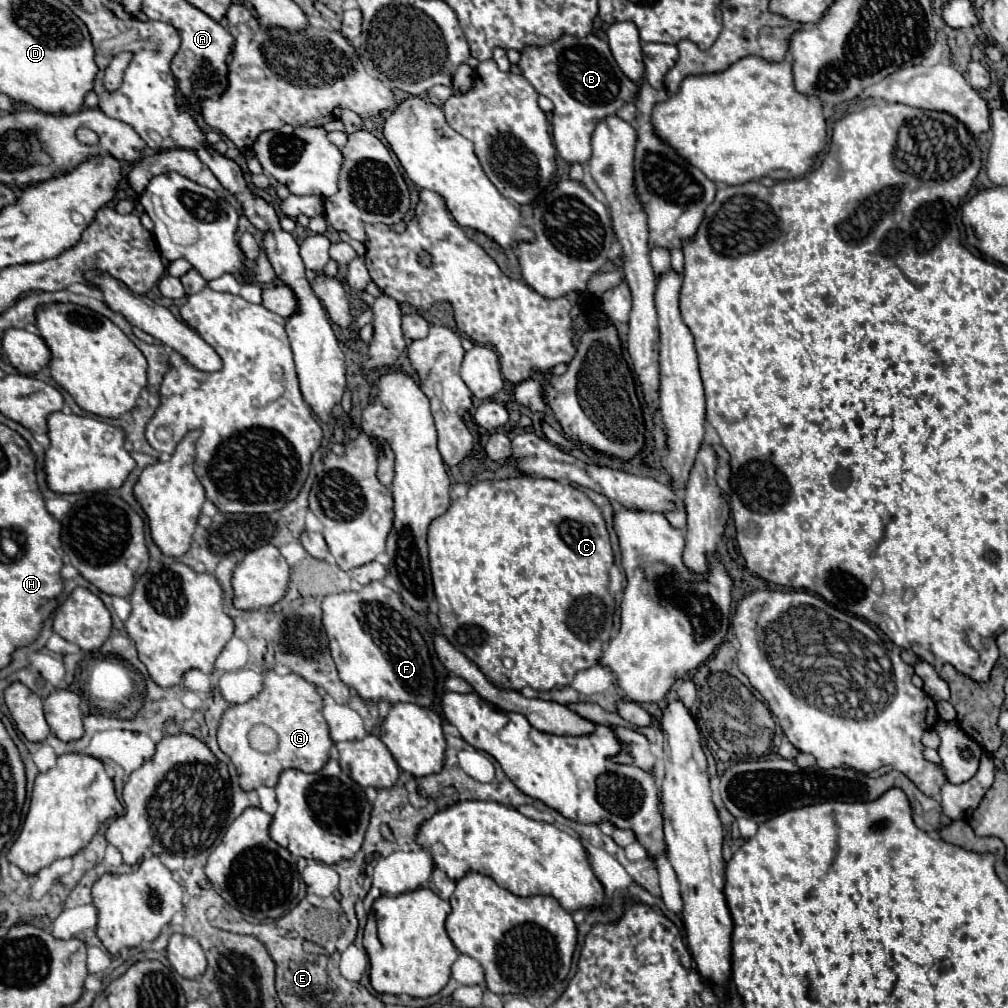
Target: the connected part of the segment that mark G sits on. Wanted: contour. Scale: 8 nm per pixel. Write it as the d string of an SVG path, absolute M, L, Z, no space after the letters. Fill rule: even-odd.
M269 670L265 672L265 684L263 690L259 692L259 696L255 696L253 700L245 702L245 704L237 704L237 706L229 706L221 718L219 730L217 730L217 742L219 748L229 756L229 760L235 764L237 774L239 774L239 786L249 792L255 790L259 786L275 786L277 778L283 770L287 768L297 768L303 772L319 772L325 762L329 760L329 750L331 750L331 738L329 738L329 728L325 718L321 718L321 710L323 710L323 702L321 696L317 694L315 686L311 682L307 682L305 678L297 676L297 674L287 674L287 676L279 676L277 672ZM255 724L265 724L269 728L273 728L279 736L279 746L269 746L263 752L251 748L249 744L249 730Z

